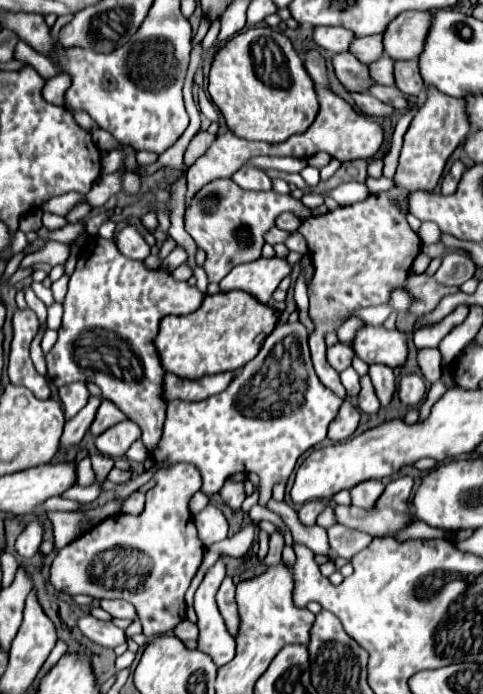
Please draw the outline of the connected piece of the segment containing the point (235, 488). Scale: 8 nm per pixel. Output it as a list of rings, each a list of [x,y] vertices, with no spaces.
[[[226,481],[224,487],[220,489],[220,493],[222,493],[222,499],[224,499],[224,503],[228,507],[232,507],[234,511],[240,511],[240,507],[242,507],[242,503],[246,499],[246,491],[244,491],[244,483],[242,481],[238,481],[238,483]]]

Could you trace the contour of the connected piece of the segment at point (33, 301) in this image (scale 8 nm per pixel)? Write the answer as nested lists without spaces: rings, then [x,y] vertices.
[[[28,287],[26,289],[26,303],[28,303],[28,307],[36,313],[36,317],[38,317],[38,321],[40,321],[40,327],[44,327],[46,329],[46,305],[34,295],[34,291]]]

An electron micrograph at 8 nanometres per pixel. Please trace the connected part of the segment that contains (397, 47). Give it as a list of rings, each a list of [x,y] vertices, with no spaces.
[[[404,11],[384,31],[384,49],[392,59],[418,59],[426,31],[430,29],[430,11]]]

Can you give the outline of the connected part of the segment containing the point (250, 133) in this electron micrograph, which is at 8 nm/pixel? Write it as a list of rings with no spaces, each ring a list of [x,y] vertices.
[[[272,27],[246,29],[214,53],[208,73],[208,93],[224,115],[228,129],[248,141],[280,143],[294,133],[304,133],[318,113],[314,83],[302,59],[290,39]]]

